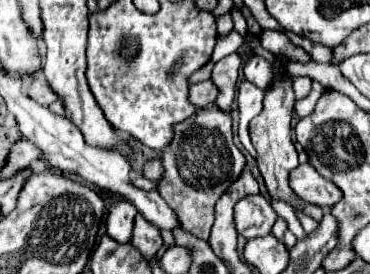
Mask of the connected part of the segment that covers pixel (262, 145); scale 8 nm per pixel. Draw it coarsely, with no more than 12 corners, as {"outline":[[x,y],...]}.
{"outline":[[290,77],[266,91],[250,123],[270,197],[302,211],[288,185],[298,165]]}

